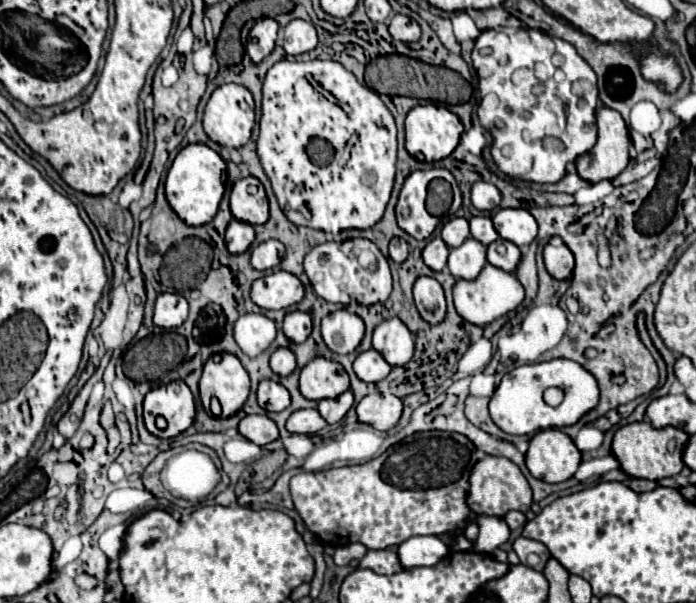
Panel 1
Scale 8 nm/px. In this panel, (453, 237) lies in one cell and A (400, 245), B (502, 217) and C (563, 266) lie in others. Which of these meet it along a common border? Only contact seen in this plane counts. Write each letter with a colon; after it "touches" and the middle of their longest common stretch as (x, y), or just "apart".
A: apart
B: apart
C: apart

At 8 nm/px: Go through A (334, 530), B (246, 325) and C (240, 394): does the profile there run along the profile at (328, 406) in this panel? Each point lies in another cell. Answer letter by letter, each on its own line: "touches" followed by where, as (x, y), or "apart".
A: apart
B: apart
C: apart

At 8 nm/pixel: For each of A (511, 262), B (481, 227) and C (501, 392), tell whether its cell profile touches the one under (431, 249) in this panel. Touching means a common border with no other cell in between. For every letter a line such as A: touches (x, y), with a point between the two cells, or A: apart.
A: apart
B: apart
C: apart

